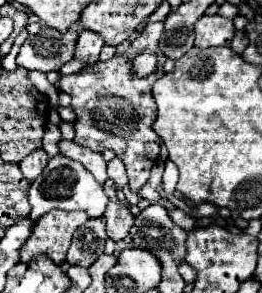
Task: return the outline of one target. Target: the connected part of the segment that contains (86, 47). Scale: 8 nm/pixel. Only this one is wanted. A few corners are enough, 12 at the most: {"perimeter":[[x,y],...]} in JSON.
{"perimeter":[[83,30],[75,58],[95,64],[105,46],[101,34]]}

